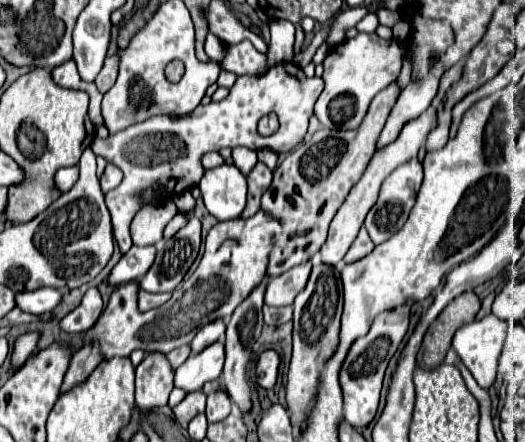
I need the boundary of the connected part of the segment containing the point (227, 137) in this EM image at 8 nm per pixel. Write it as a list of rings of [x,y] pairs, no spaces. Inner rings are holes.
[[[292,62],[278,64],[274,68],[268,68],[264,74],[238,76],[230,94],[220,102],[198,106],[186,116],[160,114],[138,122],[134,124],[134,138],[126,138],[126,150],[118,150],[118,154],[96,154],[118,166],[124,174],[120,186],[106,192],[106,206],[112,216],[114,240],[120,248],[120,254],[126,254],[132,246],[130,222],[142,208],[134,194],[146,190],[154,182],[164,184],[168,194],[178,194],[196,186],[198,178],[202,178],[204,174],[200,156],[210,150],[248,146],[250,150],[270,148],[274,152],[290,152],[296,144],[302,142],[308,130],[308,118],[322,88],[322,78],[306,78],[304,72]],[[270,112],[278,116],[280,132],[272,134],[272,138],[262,138],[256,126],[258,120]]]

